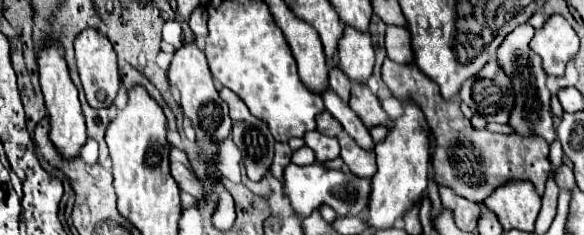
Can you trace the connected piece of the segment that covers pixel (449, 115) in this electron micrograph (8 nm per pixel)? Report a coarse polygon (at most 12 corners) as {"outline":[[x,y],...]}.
{"outline":[[383,61],[383,83],[425,113],[435,181],[483,201],[507,179],[543,195],[541,137],[473,129],[415,63]]}

